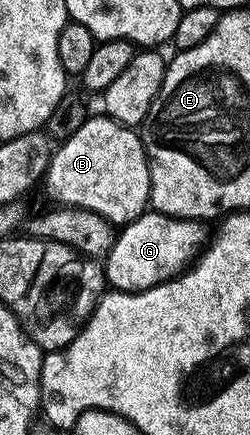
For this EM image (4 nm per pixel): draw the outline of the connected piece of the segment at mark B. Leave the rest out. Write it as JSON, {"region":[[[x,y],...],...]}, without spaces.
{"region":[[[90,116],[86,123],[70,138],[59,145],[50,155],[50,167],[44,175],[44,186],[50,189],[55,203],[62,206],[88,208],[107,218],[115,227],[121,228],[127,222],[134,222],[150,206],[150,159],[146,157],[146,145],[137,129],[122,126],[109,116]]]}

